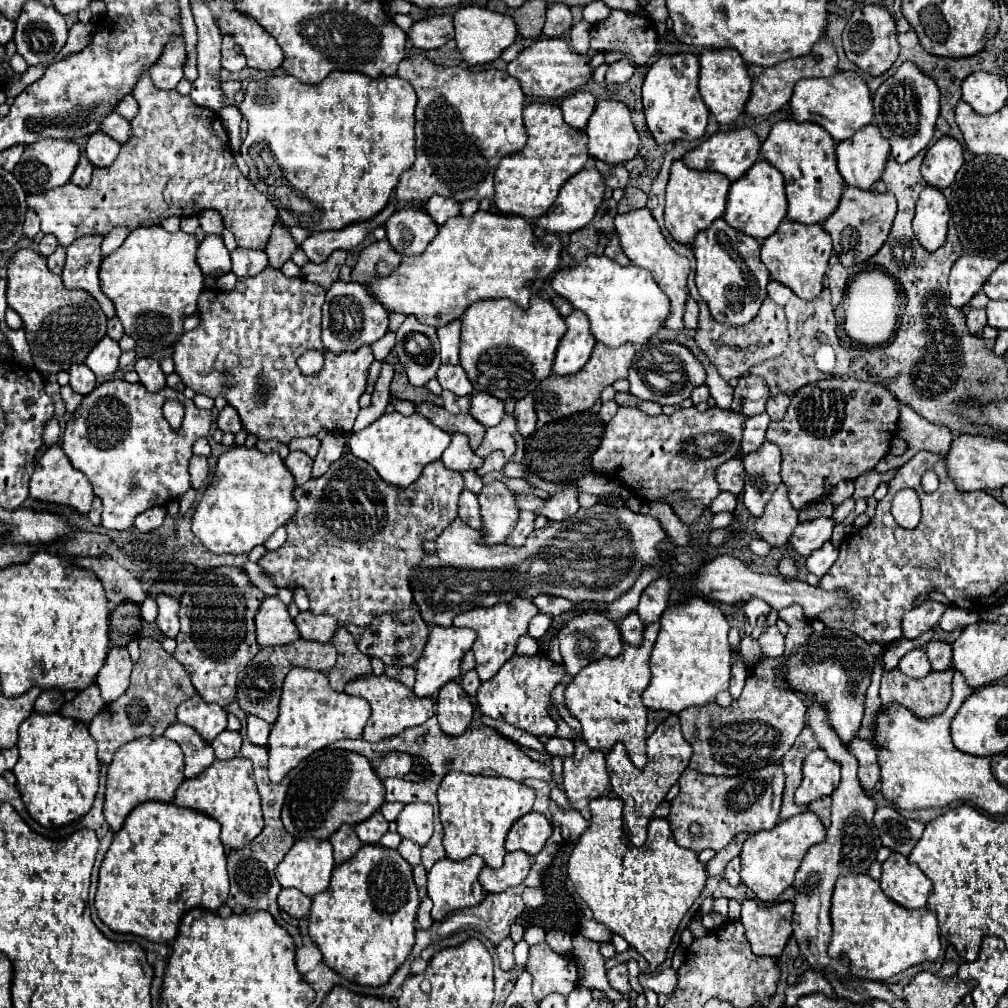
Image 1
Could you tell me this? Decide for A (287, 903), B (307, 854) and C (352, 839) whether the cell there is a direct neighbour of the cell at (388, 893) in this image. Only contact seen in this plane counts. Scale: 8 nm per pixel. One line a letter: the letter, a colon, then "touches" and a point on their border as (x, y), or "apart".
A: touches (309, 907)
B: touches (329, 883)
C: touches (349, 858)

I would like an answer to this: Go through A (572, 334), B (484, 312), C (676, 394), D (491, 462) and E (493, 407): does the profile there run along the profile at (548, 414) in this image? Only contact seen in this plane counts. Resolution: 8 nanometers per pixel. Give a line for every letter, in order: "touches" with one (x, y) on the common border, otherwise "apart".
A: touches (581, 369)
B: touches (542, 382)
C: touches (630, 365)
D: apart
E: apart

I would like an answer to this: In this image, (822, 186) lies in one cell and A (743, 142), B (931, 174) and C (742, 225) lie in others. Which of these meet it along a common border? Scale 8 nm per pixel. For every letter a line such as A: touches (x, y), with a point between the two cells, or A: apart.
A: touches (760, 149)
B: apart
C: touches (783, 182)

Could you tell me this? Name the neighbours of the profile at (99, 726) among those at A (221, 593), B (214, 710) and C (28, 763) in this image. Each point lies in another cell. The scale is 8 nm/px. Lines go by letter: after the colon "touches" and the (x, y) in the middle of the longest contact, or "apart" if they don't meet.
A: touches (185, 670)
B: touches (182, 702)
C: touches (95, 742)

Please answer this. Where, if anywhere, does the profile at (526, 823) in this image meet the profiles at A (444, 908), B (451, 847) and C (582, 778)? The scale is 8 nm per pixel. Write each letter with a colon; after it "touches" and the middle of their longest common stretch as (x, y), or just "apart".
A: apart
B: touches (511, 827)
C: apart

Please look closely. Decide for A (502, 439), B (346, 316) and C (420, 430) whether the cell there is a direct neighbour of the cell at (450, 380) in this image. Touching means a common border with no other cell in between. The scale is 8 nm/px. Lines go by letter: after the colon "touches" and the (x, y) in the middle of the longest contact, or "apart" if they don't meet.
A: apart
B: apart
C: apart

